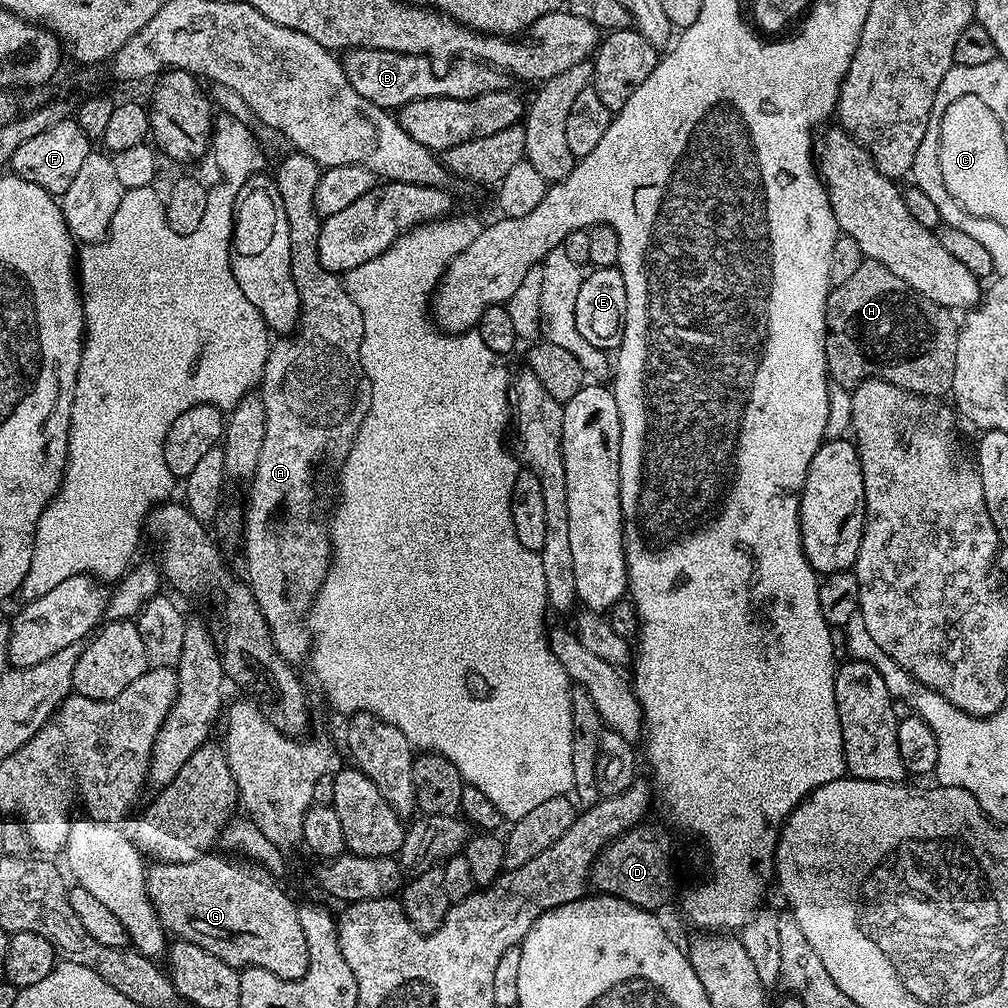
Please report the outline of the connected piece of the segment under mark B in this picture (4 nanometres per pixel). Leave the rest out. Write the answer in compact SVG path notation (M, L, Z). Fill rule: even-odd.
M349 48L343 53L342 63L344 73L362 94L374 106L385 110L399 110L404 104L411 100L421 100L422 98L474 98L478 94L487 92L499 92L505 87L505 73L496 71L489 64L481 64L467 58L461 58L445 67L444 72L439 76L437 69L431 60L425 56L415 56L414 54L402 54L401 52L391 52L390 50L370 50L369 48Z

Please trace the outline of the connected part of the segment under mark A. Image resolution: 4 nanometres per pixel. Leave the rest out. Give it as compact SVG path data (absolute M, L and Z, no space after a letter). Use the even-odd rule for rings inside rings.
M292 150L289 153L274 171L274 179L278 194L282 196L282 210L286 210L286 226L290 226L290 270L294 286L298 286L300 323L291 338L277 339L280 341L269 347L264 374L260 377L258 394L266 406L266 434L262 437L258 466L247 485L248 509L242 512L242 541L244 564L248 567L246 583L268 624L272 645L279 656L304 658L310 651L308 625L305 623L308 610L332 564L330 528L325 521L324 524L320 521L320 512L316 509L316 504L320 508L327 504L329 507L328 488L324 484L316 488L312 467L336 470L343 464L368 413L370 381L360 364L360 340L364 336L362 310L358 310L354 298L350 298L343 279L337 273L323 269L318 258L316 247L322 219L315 212L314 190L322 169L301 152Z

